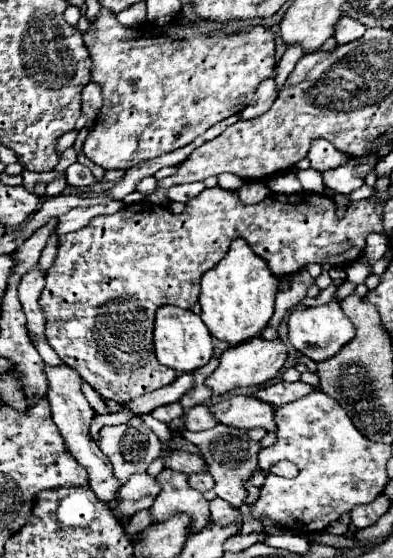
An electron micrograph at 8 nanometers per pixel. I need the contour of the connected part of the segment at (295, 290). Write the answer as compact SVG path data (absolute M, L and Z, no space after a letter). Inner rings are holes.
M307 270L298 272L288 290L280 291L276 296L275 310L267 327L277 329L286 312L299 304L305 297L308 287L314 282Z

